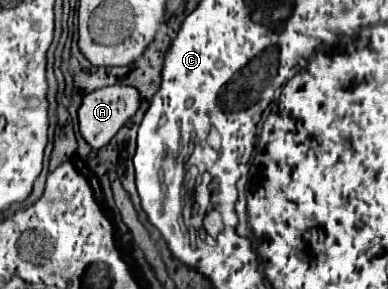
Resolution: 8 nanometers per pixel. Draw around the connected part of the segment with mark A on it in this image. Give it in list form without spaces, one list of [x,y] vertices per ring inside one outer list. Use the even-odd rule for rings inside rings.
[[[126,85],[102,87],[102,89],[96,89],[88,95],[84,95],[82,105],[78,109],[78,127],[80,127],[82,137],[94,151],[98,151],[100,147],[110,143],[110,139],[118,133],[118,129],[136,113],[138,105],[140,105],[138,91],[134,87],[126,87]]]

